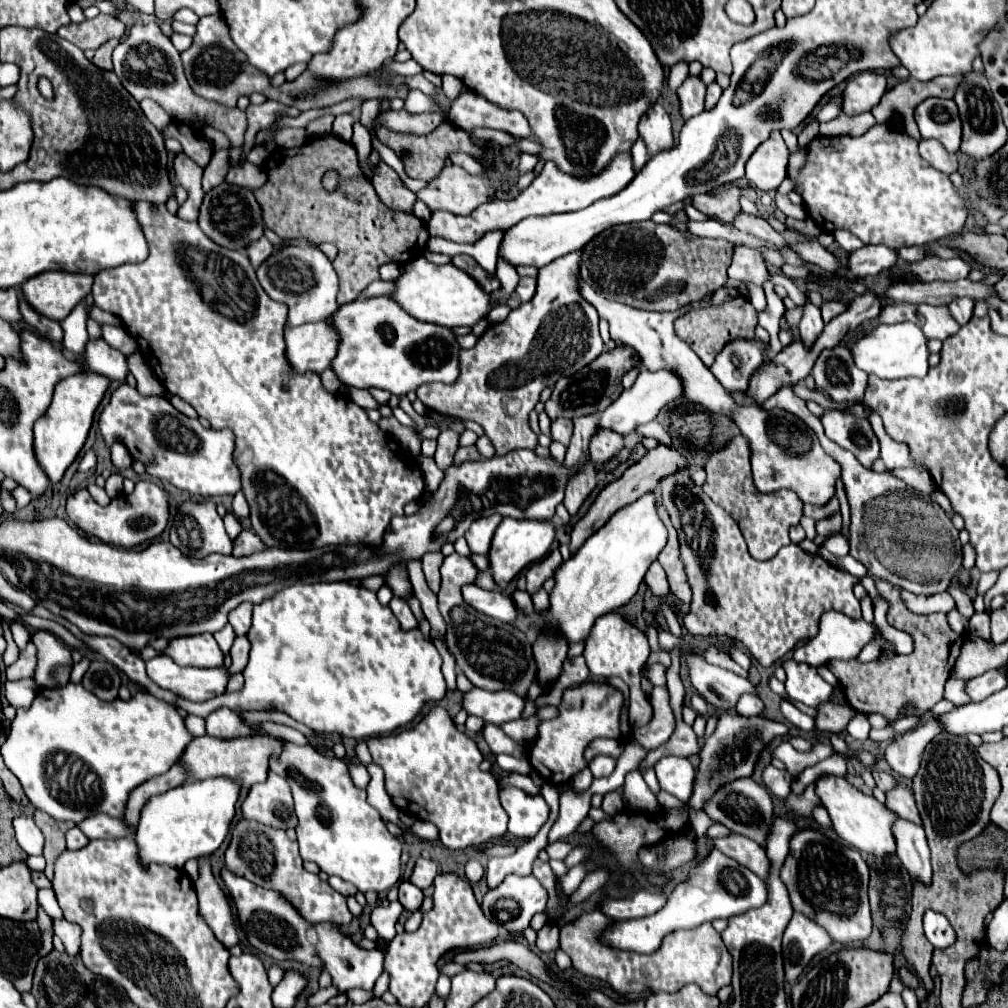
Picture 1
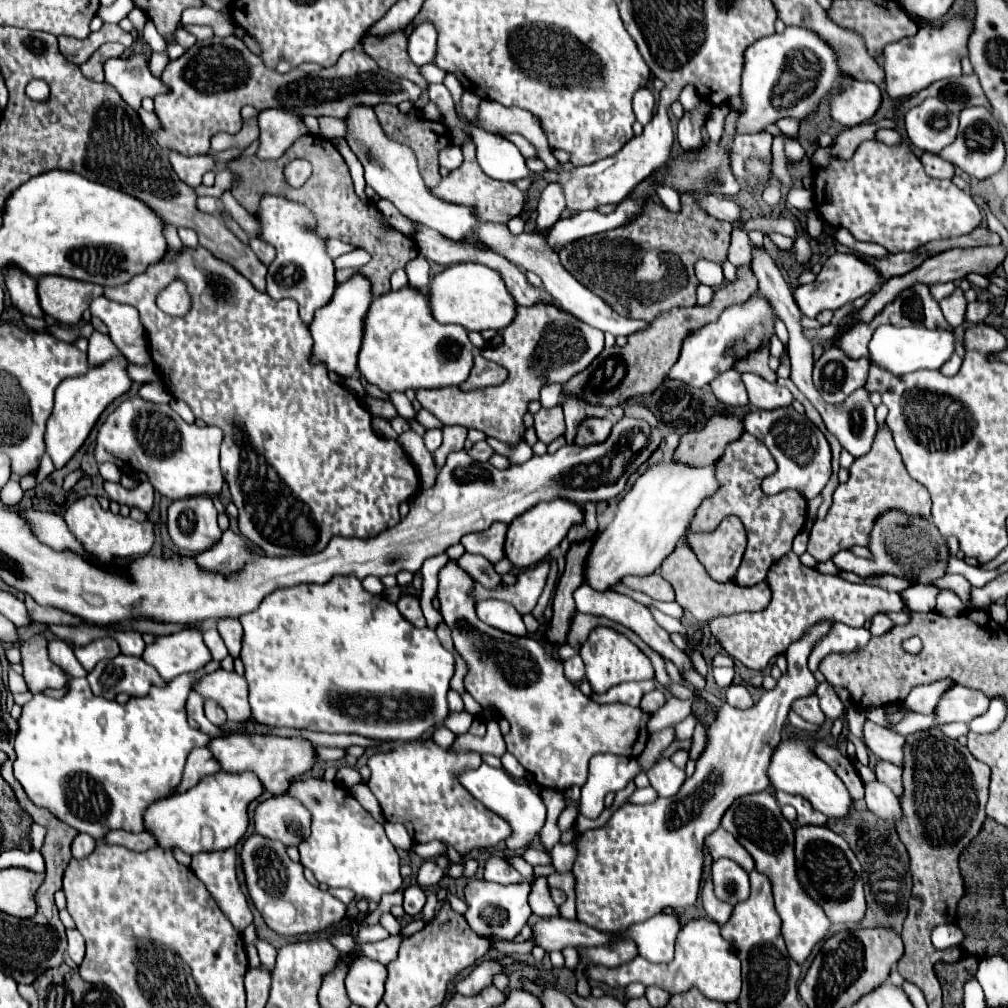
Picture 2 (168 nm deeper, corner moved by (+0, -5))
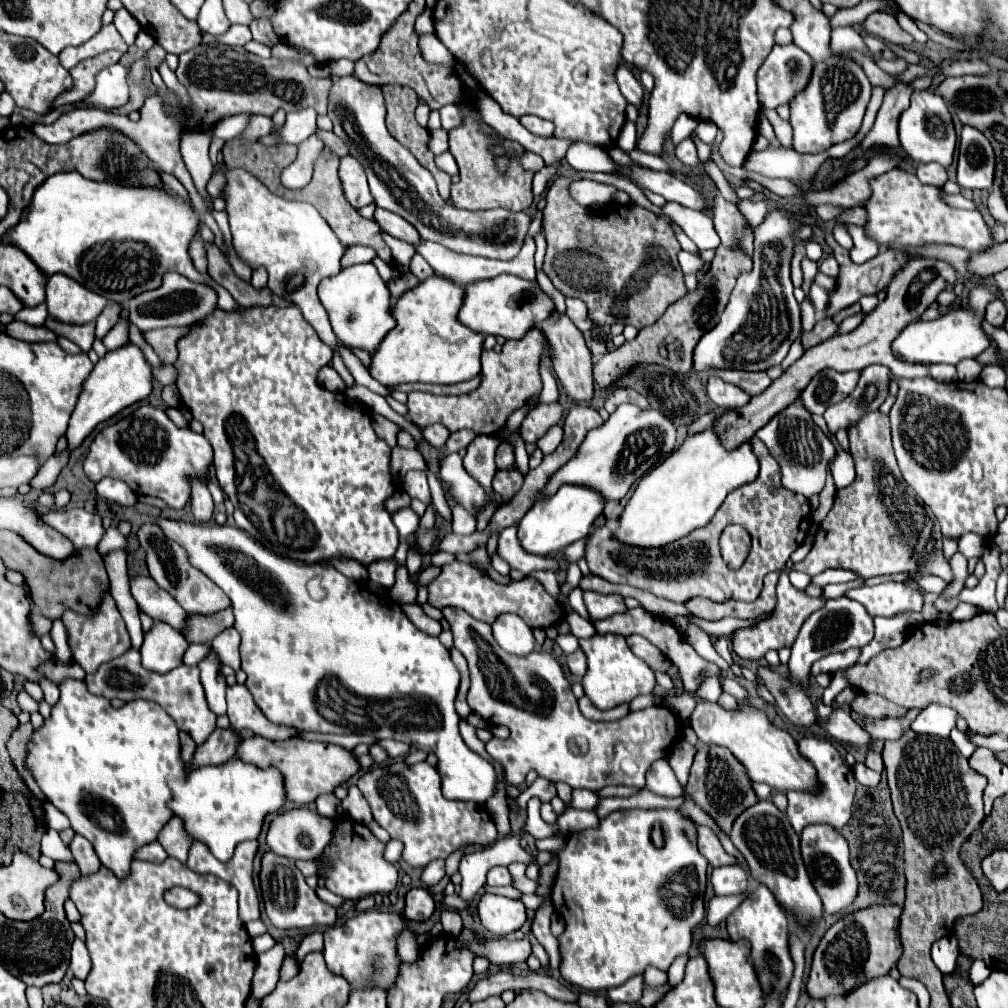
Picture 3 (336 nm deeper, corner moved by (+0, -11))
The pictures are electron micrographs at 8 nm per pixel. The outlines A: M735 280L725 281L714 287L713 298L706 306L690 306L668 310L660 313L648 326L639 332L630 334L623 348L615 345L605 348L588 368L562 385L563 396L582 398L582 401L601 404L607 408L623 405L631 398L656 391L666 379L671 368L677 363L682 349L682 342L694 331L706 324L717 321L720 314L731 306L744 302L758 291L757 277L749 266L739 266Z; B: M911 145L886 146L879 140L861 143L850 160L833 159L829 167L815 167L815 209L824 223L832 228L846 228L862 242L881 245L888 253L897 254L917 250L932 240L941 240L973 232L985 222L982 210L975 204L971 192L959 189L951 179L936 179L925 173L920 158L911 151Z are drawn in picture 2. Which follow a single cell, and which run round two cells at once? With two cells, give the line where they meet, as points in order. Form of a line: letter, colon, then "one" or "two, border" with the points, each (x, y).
A: one
B: one

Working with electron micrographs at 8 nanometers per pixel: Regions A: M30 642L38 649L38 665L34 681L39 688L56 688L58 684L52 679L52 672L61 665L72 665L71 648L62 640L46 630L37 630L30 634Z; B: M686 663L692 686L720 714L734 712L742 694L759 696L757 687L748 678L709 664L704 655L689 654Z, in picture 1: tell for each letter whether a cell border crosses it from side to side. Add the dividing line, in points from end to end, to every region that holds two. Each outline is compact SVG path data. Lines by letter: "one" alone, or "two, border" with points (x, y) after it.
A: one
B: one

